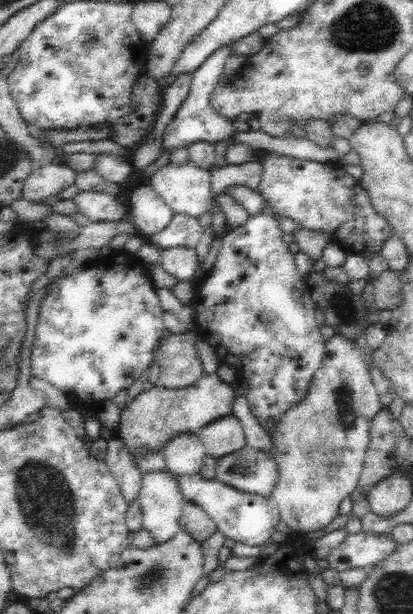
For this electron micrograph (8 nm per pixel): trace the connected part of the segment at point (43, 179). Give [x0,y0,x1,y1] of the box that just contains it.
[21,163,77,203]

